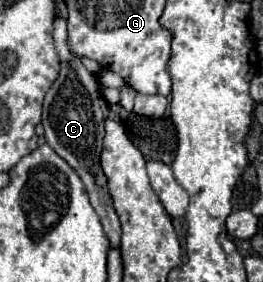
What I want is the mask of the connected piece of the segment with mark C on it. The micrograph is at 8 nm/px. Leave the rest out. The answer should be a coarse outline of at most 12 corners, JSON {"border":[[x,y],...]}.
{"border":[[55,19],[61,71],[43,101],[45,139],[81,177],[111,247],[119,215],[99,163],[97,77]]}

